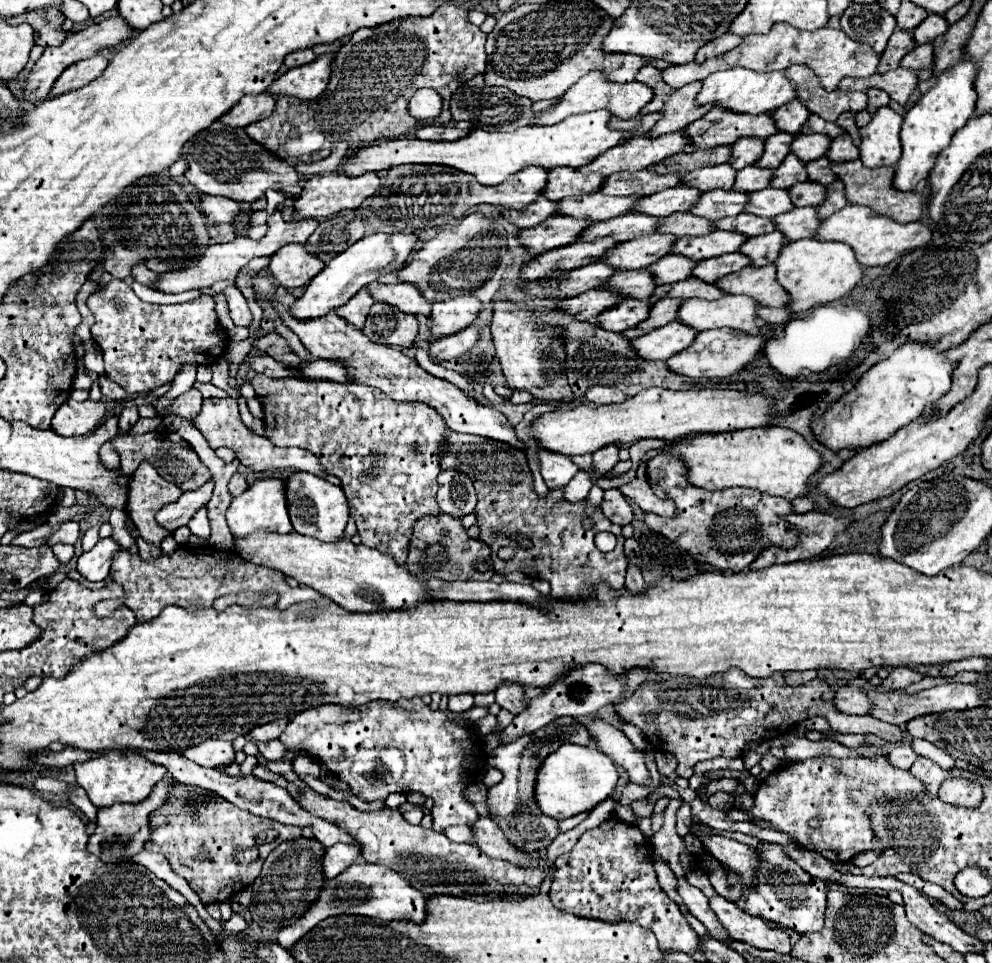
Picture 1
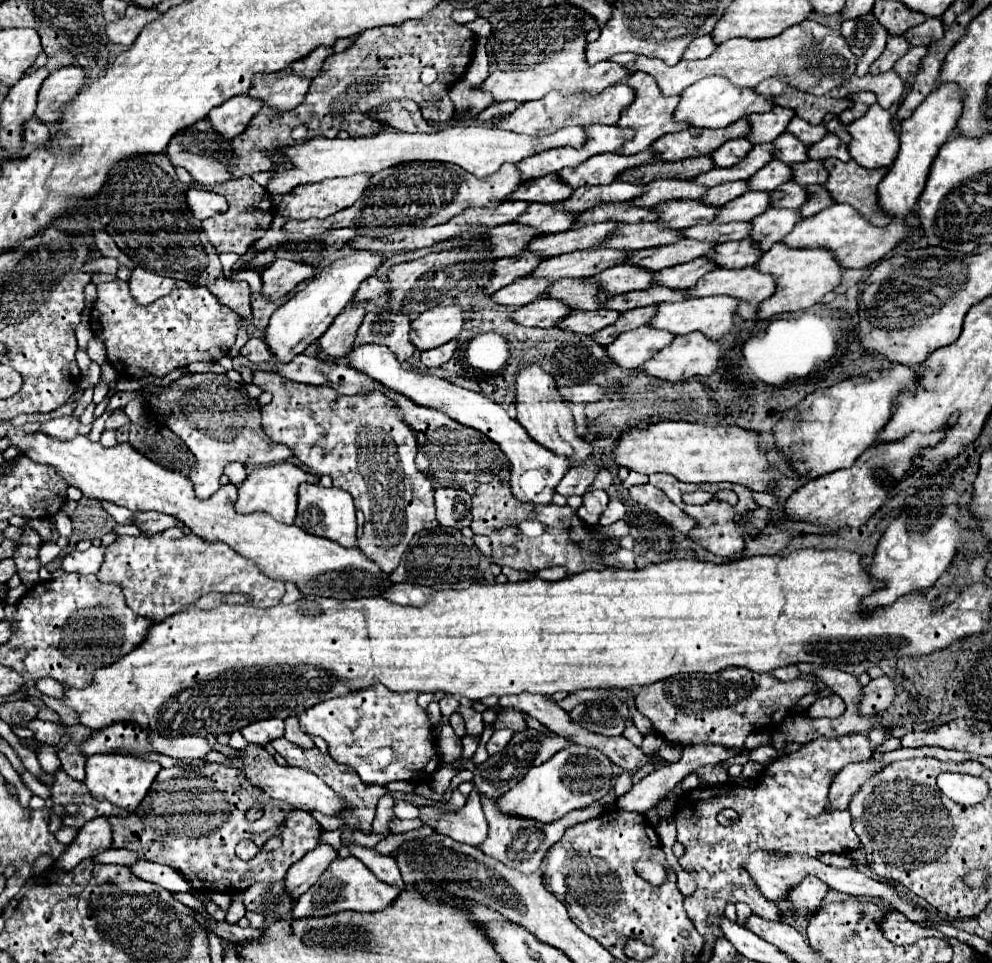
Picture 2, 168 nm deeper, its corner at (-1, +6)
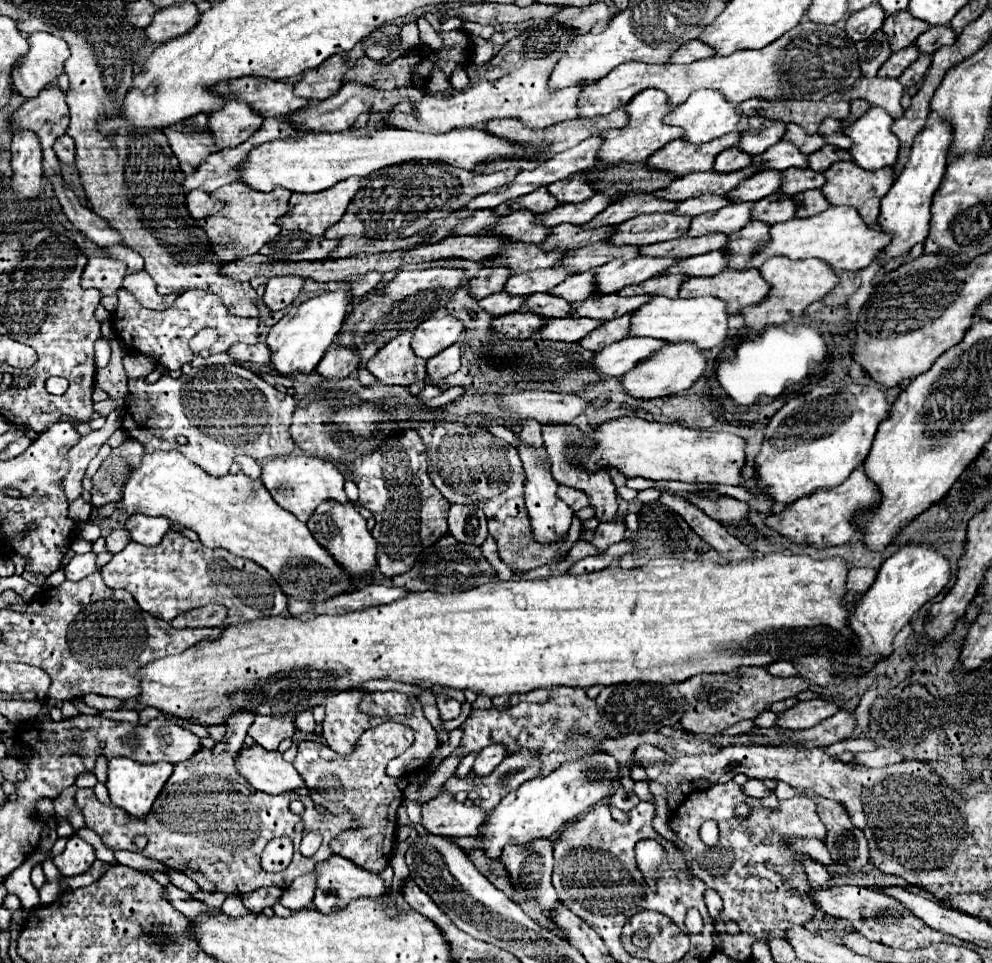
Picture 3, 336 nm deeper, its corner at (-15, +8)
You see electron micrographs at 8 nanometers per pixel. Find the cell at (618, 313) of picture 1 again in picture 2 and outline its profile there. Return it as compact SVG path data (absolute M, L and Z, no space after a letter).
M601 308L601 310L577 310L577 312L571 312L565 320L561 320L559 328L565 328L565 330L571 330L571 332L579 332L579 334L595 334L599 330L603 330L605 326L617 322L621 314L619 312L613 312L609 308Z

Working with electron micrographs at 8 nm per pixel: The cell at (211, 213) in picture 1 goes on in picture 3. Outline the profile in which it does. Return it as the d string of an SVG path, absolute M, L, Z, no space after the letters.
M201 190L189 192L187 200L185 200L185 206L187 206L189 216L195 218L195 220L207 218L207 216L211 216L211 214L215 214L223 208L223 204L219 204L219 200L215 200L211 194L201 192Z

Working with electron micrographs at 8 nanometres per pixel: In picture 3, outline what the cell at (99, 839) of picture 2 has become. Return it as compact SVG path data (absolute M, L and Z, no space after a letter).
M75 834L67 840L65 852L55 856L53 862L63 876L77 876L91 868L91 864L95 862L95 850L91 844L87 844Z

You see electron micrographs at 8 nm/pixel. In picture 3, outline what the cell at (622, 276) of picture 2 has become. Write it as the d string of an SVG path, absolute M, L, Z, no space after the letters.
M591 272L573 274L567 280L563 280L563 284L557 284L555 288L551 288L551 294L553 296L563 296L565 300L571 300L571 302L595 298L593 274Z

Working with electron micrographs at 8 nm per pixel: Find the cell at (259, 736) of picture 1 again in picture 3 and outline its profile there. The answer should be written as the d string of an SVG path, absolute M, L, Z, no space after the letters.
M255 716L255 722L249 728L249 736L267 750L277 750L281 740L295 734L295 724L289 716Z

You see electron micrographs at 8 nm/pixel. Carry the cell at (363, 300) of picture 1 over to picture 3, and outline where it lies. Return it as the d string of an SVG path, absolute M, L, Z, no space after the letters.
M331 348L323 360L319 362L319 366L315 368L315 372L327 380L343 380L347 378L353 370L357 370L359 364L359 354L355 350L347 350L347 348Z

